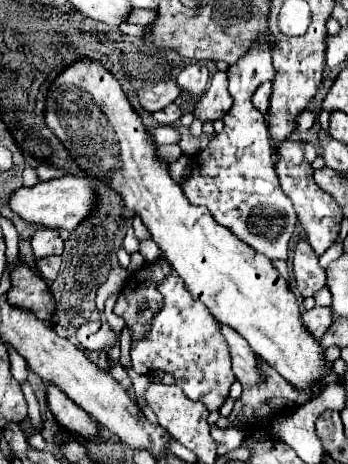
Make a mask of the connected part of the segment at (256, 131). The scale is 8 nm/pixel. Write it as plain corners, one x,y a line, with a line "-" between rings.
262,41
252,43
248,51
234,65
230,65
228,81
234,105
224,115
222,133
218,133
206,149
192,157
188,177
184,181
184,193
192,205
208,207
220,225
228,227
256,253
266,255
270,261
288,261
288,241
298,219
292,201
282,193
274,171
274,151
266,119
250,101
256,87
272,77
274,67
270,47

